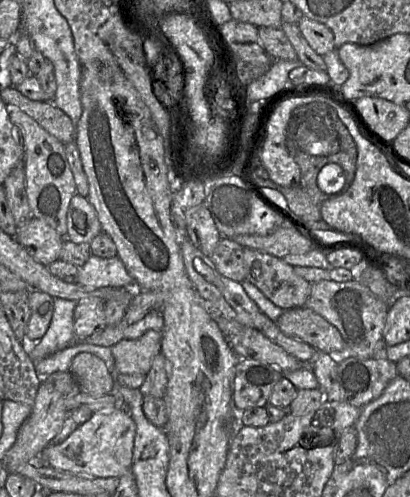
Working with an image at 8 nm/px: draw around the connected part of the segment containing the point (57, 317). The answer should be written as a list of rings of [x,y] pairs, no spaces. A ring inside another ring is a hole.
[[[54,298],[50,325],[41,340],[28,344],[28,354],[36,362],[78,342],[73,332],[73,313],[76,303]]]

